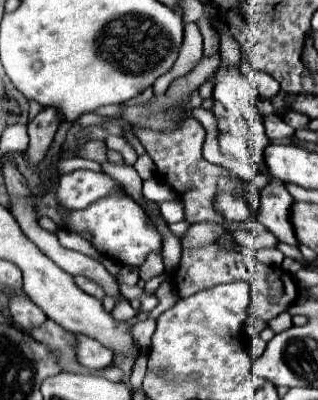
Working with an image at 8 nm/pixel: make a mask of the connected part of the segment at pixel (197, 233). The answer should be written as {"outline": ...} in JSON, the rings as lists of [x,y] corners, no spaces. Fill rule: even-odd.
{"outline":[[[201,222],[201,224],[193,224],[187,234],[181,238],[181,246],[189,248],[189,246],[205,246],[209,242],[215,242],[215,236],[225,232],[223,226],[217,226],[213,222]]]}

